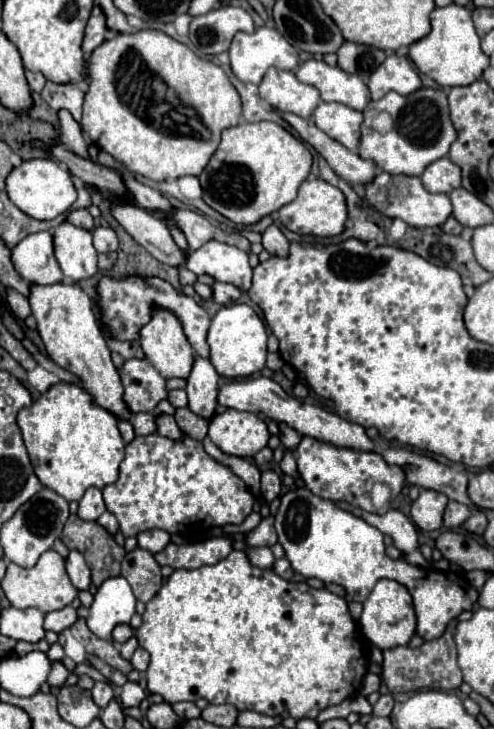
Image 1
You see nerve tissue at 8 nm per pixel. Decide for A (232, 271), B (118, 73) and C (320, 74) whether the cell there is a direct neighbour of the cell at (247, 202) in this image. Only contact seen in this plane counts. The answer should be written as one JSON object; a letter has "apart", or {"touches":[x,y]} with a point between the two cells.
{"A":"apart","B":{"touches":[218,144]},"C":"apart"}

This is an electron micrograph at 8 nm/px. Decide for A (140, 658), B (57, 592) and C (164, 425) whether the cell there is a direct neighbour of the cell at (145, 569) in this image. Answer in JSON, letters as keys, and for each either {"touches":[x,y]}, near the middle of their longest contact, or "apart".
{"A":"apart","B":"apart","C":"apart"}

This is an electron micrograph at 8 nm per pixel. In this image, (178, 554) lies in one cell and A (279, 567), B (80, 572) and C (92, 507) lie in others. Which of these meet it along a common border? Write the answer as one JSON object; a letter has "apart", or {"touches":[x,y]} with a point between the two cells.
{"A":"apart","B":"apart","C":"apart"}

